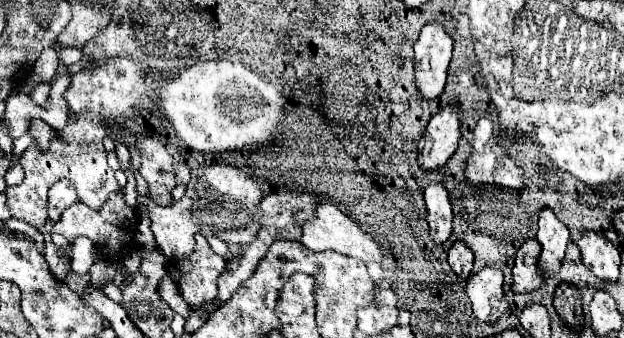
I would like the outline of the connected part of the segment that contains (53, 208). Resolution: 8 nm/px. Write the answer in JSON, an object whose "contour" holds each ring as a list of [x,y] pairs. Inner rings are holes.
{"contour":[[[62,179],[50,189],[50,201],[48,201],[48,215],[56,223],[66,207],[70,207],[74,201],[78,201],[76,189],[68,179]]]}

